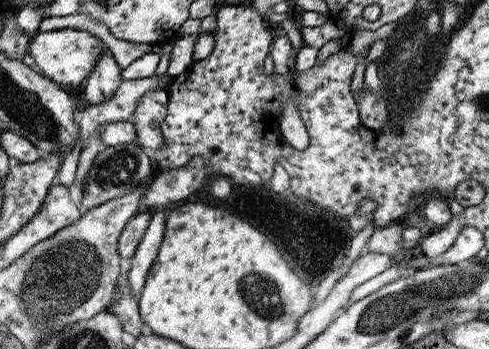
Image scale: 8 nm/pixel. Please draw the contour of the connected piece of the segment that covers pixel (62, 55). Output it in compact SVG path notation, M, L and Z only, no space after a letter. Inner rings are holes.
M66 28L49 32L36 32L28 44L28 54L32 56L35 64L44 78L55 82L59 86L69 86L72 90L79 90L82 82L92 72L100 52L105 46L100 39L84 30Z

